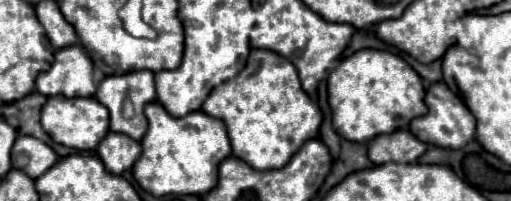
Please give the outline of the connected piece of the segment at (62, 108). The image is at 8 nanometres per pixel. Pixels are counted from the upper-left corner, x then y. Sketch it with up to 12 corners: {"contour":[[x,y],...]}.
{"contour":[[50,97],[42,127],[64,147],[92,151],[108,133],[94,97]]}

